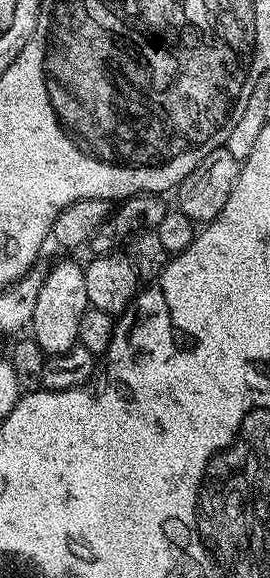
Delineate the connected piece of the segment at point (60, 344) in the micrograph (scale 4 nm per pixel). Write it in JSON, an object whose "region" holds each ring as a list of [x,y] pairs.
{"region":[[[71,259],[52,262],[50,271],[43,279],[29,326],[30,338],[41,345],[44,356],[60,355],[78,344],[81,317],[87,312],[88,306],[83,267]]]}

